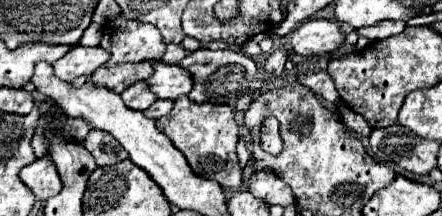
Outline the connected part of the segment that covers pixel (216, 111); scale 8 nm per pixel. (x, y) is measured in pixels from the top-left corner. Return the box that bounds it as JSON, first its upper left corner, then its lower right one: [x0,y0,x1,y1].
[156,96,242,188]

